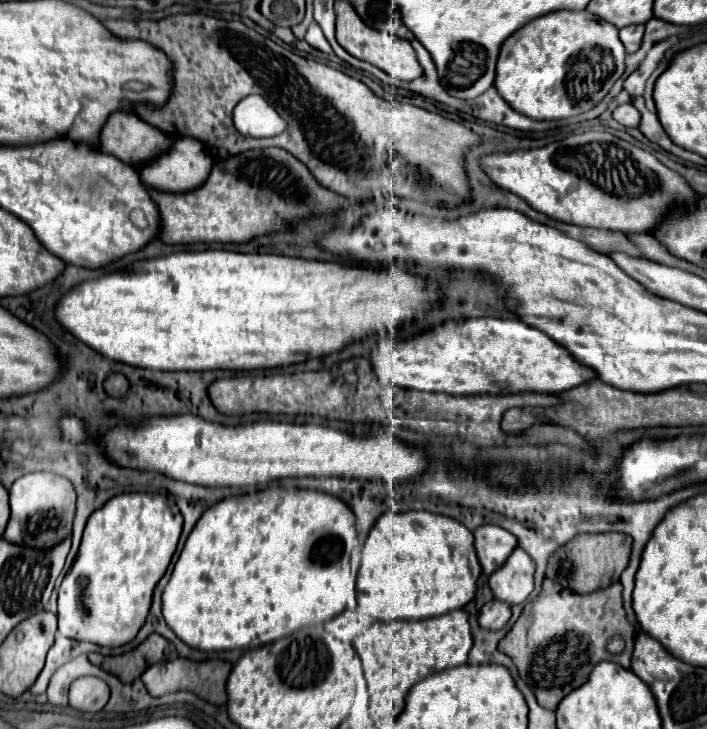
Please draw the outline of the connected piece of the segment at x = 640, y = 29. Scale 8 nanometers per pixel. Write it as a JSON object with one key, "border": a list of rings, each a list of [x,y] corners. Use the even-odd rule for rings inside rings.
{"border":[[[626,26],[620,30],[620,40],[626,46],[626,52],[636,52],[644,36],[644,26]]]}

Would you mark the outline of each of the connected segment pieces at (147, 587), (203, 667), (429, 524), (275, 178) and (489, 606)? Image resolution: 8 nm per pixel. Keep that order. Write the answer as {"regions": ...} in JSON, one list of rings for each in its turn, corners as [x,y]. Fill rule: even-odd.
{"regions":[[[[120,494],[92,512],[74,566],[58,590],[58,632],[108,648],[130,642],[146,620],[152,590],[176,552],[180,532],[178,506],[160,494]]],[[[178,658],[178,662],[170,664],[154,664],[142,674],[142,682],[146,684],[148,692],[152,696],[162,696],[174,690],[190,690],[196,696],[208,700],[210,704],[224,704],[226,692],[224,692],[224,662],[222,660],[210,660],[210,662],[194,662],[188,658]]],[[[386,512],[372,526],[356,578],[358,606],[374,620],[422,620],[446,614],[450,610],[466,606],[476,594],[476,580],[480,576],[480,564],[474,552],[474,536],[458,520],[448,516],[436,516],[432,512]]],[[[282,148],[248,150],[226,160],[214,162],[208,180],[188,192],[162,192],[146,186],[160,212],[160,234],[158,238],[166,244],[196,244],[196,242],[248,242],[258,234],[280,230],[292,218],[308,214],[322,214],[338,210],[348,204],[346,198],[322,188],[302,162],[296,162],[292,154]]],[[[490,600],[482,606],[478,624],[482,630],[500,630],[510,620],[510,606],[500,600]]]]}

